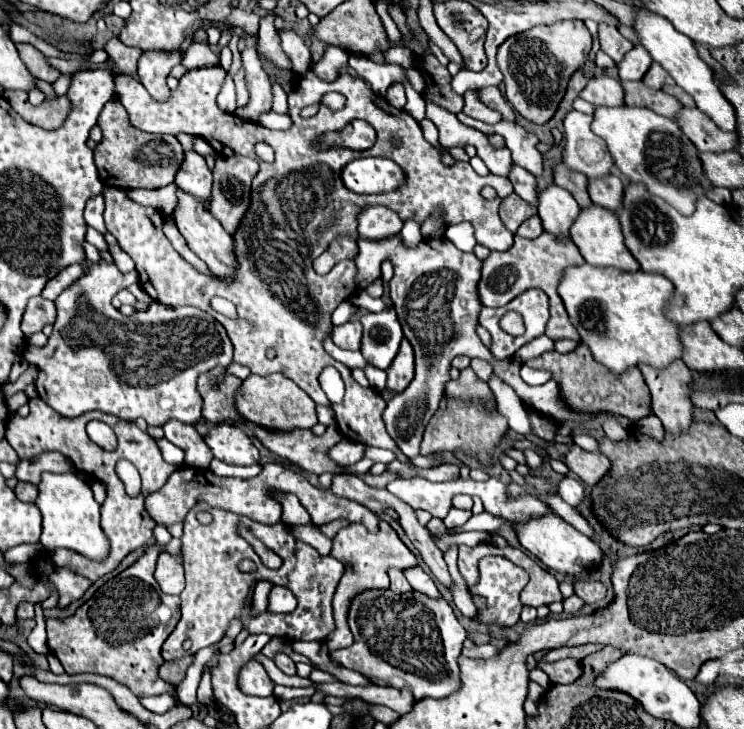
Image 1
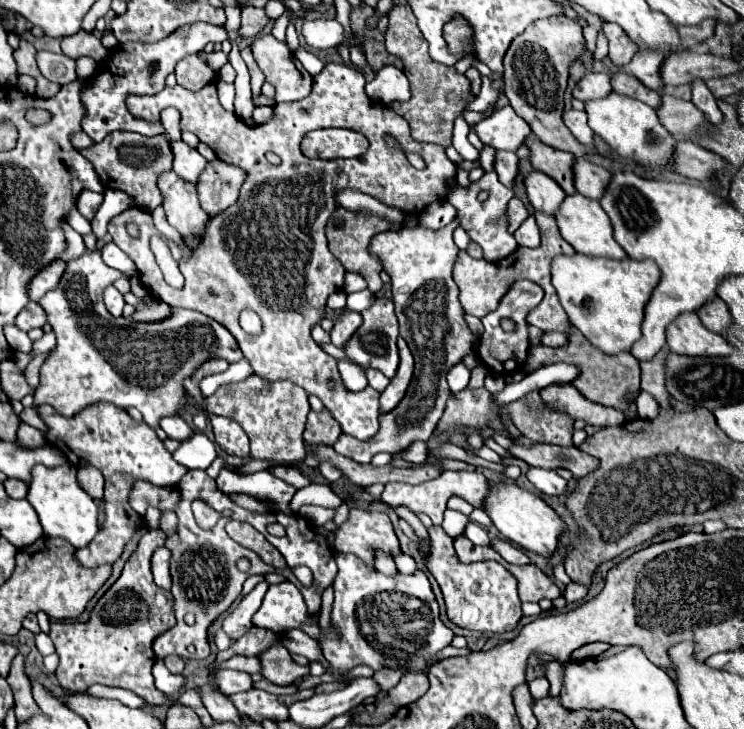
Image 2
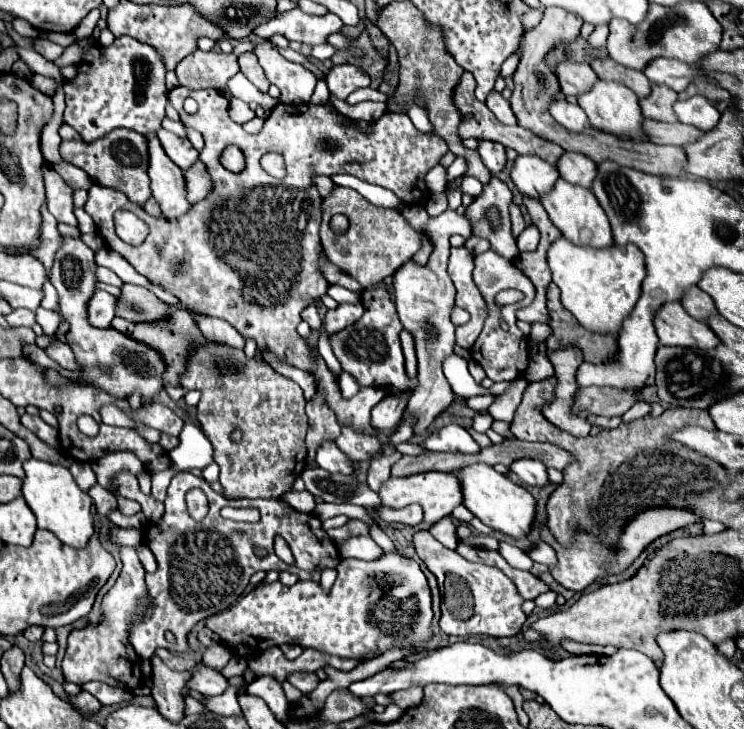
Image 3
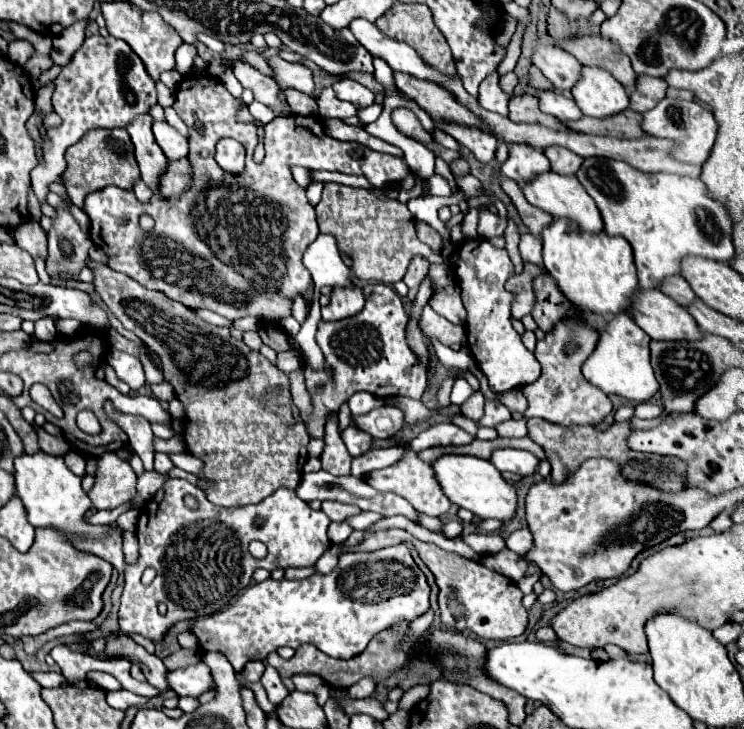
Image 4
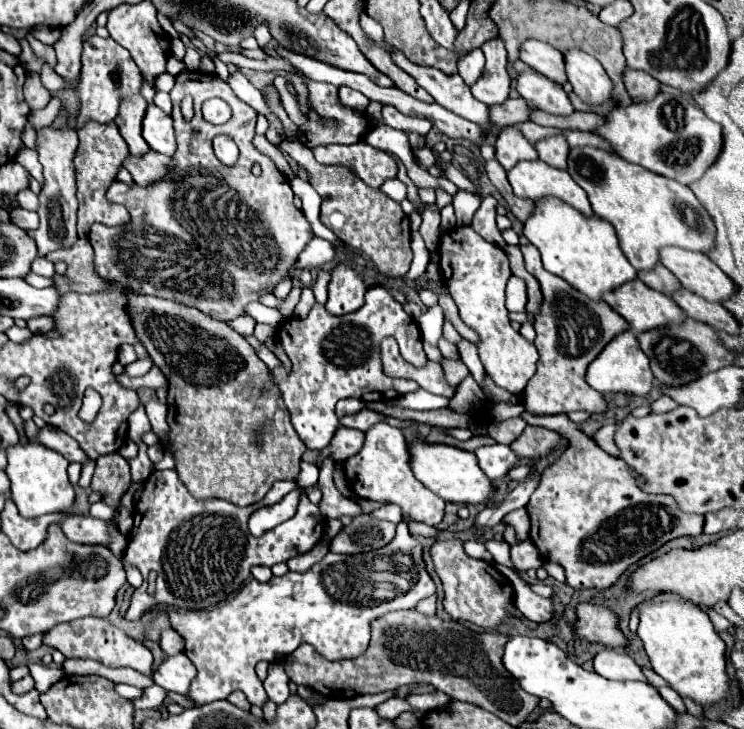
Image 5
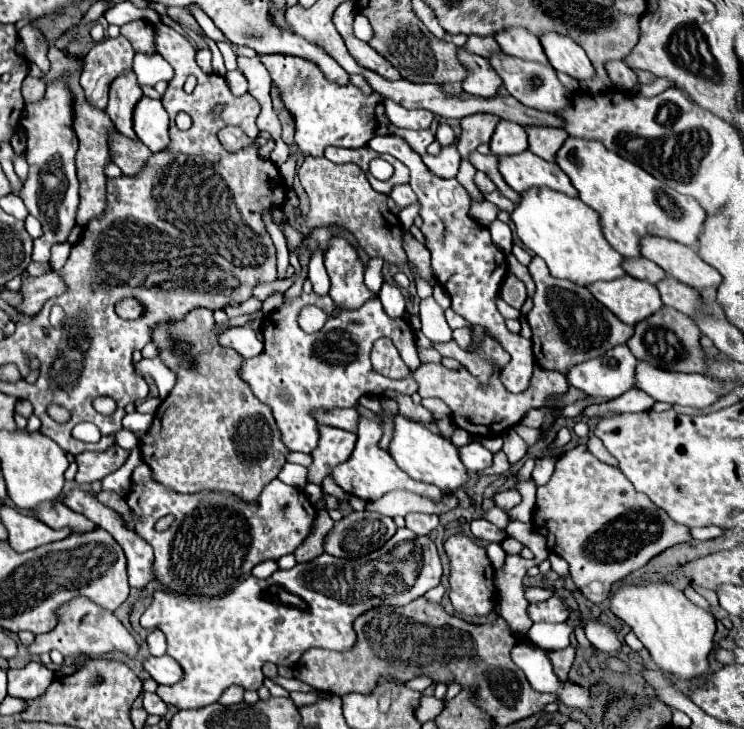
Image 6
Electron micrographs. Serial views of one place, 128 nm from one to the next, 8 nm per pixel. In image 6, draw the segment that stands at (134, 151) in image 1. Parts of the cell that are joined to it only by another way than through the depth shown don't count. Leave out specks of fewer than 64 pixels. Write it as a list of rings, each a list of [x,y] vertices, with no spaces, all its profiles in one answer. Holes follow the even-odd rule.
[[[48,46],[48,60],[52,64],[52,70],[50,74],[44,77],[44,81],[57,80],[60,78],[60,74],[70,74],[70,81],[68,81],[68,88],[72,90],[74,96],[74,130],[78,134],[78,140],[80,140],[80,148],[78,148],[78,154],[76,154],[76,168],[78,168],[78,180],[80,180],[80,206],[78,206],[78,216],[76,216],[76,222],[78,226],[86,226],[88,220],[96,218],[96,216],[102,216],[104,214],[104,208],[106,208],[106,164],[112,162],[112,156],[110,156],[110,148],[108,148],[108,136],[112,132],[116,132],[112,120],[108,118],[106,112],[102,110],[96,110],[92,108],[84,96],[84,91],[79,83],[80,79],[80,63],[74,58],[70,58],[66,52],[58,50],[56,46]]]

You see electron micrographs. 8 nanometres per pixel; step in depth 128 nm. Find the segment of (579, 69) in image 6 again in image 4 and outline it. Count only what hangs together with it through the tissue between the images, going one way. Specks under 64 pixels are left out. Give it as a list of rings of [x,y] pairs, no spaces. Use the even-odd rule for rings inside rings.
[[[582,68],[580,82],[572,88],[572,96],[582,114],[592,118],[608,118],[630,106],[626,88],[600,68]]]

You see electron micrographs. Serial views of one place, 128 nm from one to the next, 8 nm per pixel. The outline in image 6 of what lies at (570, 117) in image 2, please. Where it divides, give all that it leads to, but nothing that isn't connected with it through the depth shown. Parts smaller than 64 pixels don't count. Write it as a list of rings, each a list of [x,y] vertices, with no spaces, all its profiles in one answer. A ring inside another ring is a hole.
[[[504,52],[494,54],[490,58],[490,62],[492,62],[494,70],[502,76],[506,90],[516,100],[520,100],[522,104],[536,108],[536,110],[542,110],[542,112],[558,112],[558,110],[568,108],[570,94],[566,92],[566,88],[556,78],[554,68],[548,68],[548,66],[542,66],[542,64],[536,64],[536,62],[528,62],[528,60],[520,60],[520,58],[514,58],[514,56],[506,56]]]

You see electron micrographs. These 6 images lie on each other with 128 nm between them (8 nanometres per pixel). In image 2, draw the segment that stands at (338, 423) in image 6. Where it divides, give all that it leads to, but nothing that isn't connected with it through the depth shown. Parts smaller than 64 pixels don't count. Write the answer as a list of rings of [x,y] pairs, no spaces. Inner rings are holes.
[[[398,338],[398,350],[400,350],[400,368],[396,370],[396,376],[390,380],[386,390],[380,396],[380,410],[390,412],[404,396],[410,380],[412,380],[412,370],[414,370],[414,358],[404,342],[404,338]]]

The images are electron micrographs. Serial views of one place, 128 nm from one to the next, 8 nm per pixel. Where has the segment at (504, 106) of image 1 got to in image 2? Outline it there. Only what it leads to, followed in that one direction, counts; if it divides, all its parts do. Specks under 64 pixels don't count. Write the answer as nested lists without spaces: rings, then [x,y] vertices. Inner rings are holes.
[[[394,6],[390,10],[390,24],[386,32],[386,50],[398,54],[404,60],[404,72],[412,86],[412,98],[408,102],[392,102],[390,106],[408,120],[412,138],[418,142],[434,142],[444,148],[452,145],[453,125],[456,117],[476,98],[470,92],[470,80],[458,74],[454,68],[438,64],[428,54],[428,42],[420,34],[412,8]]]

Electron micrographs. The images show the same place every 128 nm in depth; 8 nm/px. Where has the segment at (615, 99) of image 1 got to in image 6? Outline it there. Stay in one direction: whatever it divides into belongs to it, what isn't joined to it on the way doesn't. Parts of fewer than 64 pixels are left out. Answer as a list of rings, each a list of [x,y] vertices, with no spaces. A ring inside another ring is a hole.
[[[508,28],[496,34],[494,38],[500,44],[500,48],[510,56],[516,56],[522,60],[536,60],[538,64],[550,64],[540,40],[524,28]]]

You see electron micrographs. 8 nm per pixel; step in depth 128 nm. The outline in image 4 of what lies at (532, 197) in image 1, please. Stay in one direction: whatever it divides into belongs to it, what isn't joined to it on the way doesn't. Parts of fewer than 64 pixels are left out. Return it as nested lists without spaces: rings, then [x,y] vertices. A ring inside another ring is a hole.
[[[438,124],[438,128],[442,128],[444,132],[448,132],[452,138],[456,138],[456,140],[458,140],[464,148],[468,148],[482,164],[494,160],[498,140],[496,140],[492,134],[480,132],[480,130],[476,130],[476,128],[456,126],[456,124]]]

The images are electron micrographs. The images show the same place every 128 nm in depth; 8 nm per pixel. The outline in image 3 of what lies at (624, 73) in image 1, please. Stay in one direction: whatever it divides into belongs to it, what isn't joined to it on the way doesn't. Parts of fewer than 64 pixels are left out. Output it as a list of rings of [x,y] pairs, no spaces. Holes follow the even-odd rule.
[[[656,58],[656,60],[648,62],[642,72],[652,84],[664,84],[676,92],[682,92],[694,76],[702,74],[696,70],[698,70],[696,66],[690,66],[690,64],[684,64],[678,60]]]

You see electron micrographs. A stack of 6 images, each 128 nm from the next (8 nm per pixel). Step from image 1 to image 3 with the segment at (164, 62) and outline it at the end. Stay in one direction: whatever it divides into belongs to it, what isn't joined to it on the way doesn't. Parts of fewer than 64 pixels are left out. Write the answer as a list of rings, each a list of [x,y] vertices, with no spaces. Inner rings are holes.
[[[294,8],[290,12],[278,12],[270,22],[256,26],[256,36],[270,38],[272,34],[284,34],[290,42],[308,42],[308,44],[322,44],[328,40],[330,34],[342,28],[342,20],[328,12],[326,16],[308,16],[302,10]],[[120,36],[112,46],[104,48],[90,38],[80,40],[88,48],[80,62],[78,76],[64,84],[66,110],[64,122],[68,122],[82,140],[98,140],[114,128],[128,128],[134,132],[158,132],[162,128],[166,108],[166,68],[160,52],[148,44],[140,44],[136,38]]]

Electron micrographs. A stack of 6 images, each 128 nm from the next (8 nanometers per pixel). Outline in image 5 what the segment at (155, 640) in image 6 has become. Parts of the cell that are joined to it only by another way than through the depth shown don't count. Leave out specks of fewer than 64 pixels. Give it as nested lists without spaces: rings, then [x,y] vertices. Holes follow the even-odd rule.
[[[164,630],[160,646],[168,656],[180,654],[180,652],[184,652],[184,638],[176,630]]]

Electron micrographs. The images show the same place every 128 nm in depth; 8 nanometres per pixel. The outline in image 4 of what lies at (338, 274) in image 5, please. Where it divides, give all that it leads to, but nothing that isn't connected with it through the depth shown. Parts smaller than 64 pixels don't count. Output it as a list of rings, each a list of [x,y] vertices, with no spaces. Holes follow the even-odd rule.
[[[334,288],[330,296],[330,304],[322,308],[322,320],[344,320],[348,316],[358,314],[364,308],[364,296],[362,288]]]

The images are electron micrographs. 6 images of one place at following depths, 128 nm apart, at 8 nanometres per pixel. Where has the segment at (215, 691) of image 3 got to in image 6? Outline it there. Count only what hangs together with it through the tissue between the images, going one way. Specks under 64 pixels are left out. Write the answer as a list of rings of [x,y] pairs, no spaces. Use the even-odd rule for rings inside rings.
[[[150,656],[144,662],[144,668],[150,672],[150,676],[158,684],[172,686],[182,680],[182,668],[180,668],[180,664],[176,664],[176,660],[172,660],[172,656],[160,656],[160,658]]]

